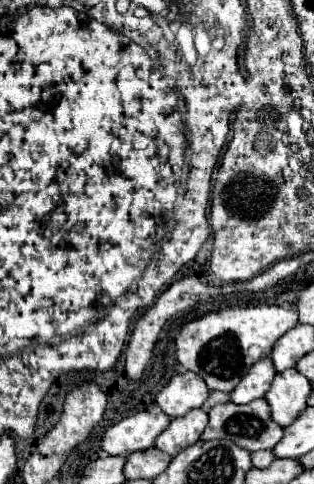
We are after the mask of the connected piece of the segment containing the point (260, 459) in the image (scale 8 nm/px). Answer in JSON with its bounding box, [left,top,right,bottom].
[251,450,275,468]

